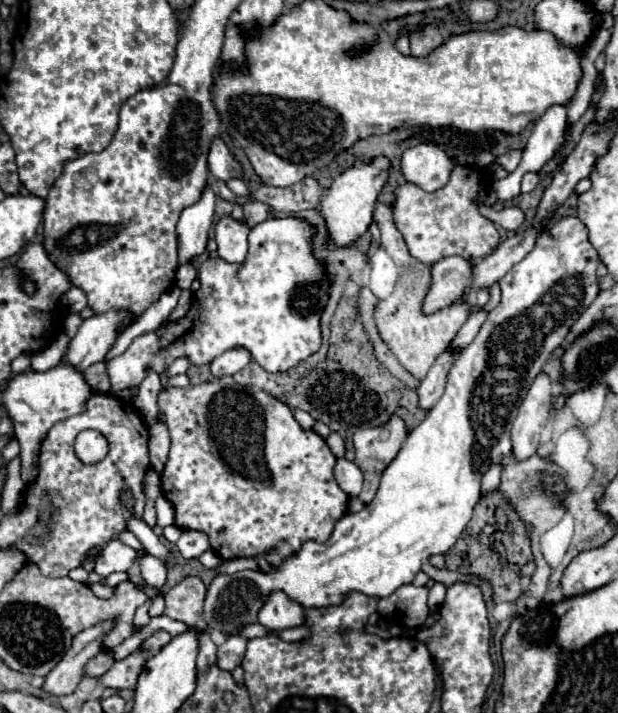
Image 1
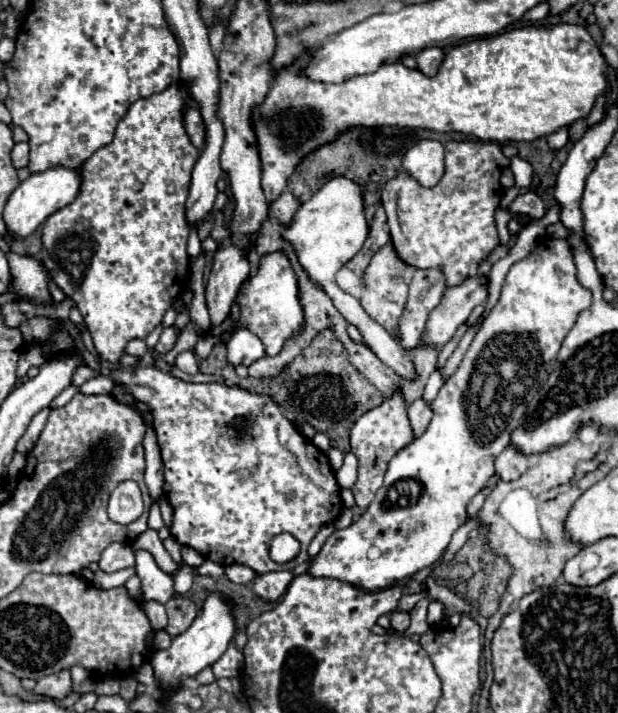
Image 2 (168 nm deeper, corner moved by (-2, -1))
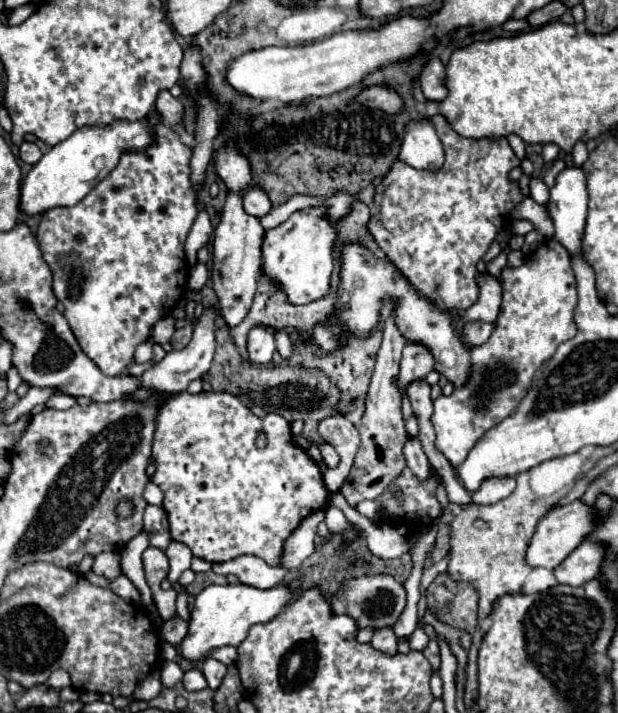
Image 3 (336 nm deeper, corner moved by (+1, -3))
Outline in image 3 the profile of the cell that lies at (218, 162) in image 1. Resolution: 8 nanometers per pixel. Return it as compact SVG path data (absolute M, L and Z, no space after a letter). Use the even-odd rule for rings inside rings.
M163 90L157 98L157 104L155 104L155 110L163 116L163 120L169 124L169 126L183 126L185 122L185 106L181 104L179 98L173 98L167 90Z

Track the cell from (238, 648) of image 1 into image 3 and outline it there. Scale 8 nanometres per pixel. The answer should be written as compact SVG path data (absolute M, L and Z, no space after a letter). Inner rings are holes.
M207 658L207 660L203 662L201 672L203 672L203 676L207 678L209 688L211 688L211 690L217 690L219 684L223 682L223 676L227 674L227 666L225 666L223 662L215 660L215 658Z

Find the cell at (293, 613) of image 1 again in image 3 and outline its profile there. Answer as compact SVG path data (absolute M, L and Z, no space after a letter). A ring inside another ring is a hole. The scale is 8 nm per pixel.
M243 556L243 558L235 558L235 562L213 564L213 572L223 576L235 574L241 580L241 584L249 584L261 590L269 590L283 584L289 574L287 568L267 566L261 558L255 558L255 556Z

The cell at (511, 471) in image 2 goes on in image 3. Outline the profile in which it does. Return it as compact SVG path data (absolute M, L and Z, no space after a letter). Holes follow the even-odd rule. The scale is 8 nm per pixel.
M491 476L481 482L481 486L471 492L471 496L477 496L475 500L479 504L493 504L503 500L503 496L509 496L515 490L515 478L513 476Z

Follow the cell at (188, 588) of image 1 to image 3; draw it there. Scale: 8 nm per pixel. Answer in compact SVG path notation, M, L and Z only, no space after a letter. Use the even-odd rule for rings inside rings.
M173 616L165 620L161 626L161 638L173 646L179 646L185 634L187 634L187 622L181 616Z

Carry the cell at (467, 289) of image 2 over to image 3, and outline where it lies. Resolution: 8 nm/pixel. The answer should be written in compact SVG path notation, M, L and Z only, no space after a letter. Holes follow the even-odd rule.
M407 342L403 348L403 358L401 358L401 368L399 368L397 380L401 386L405 386L411 380L425 378L433 366L435 366L435 358L423 344Z

